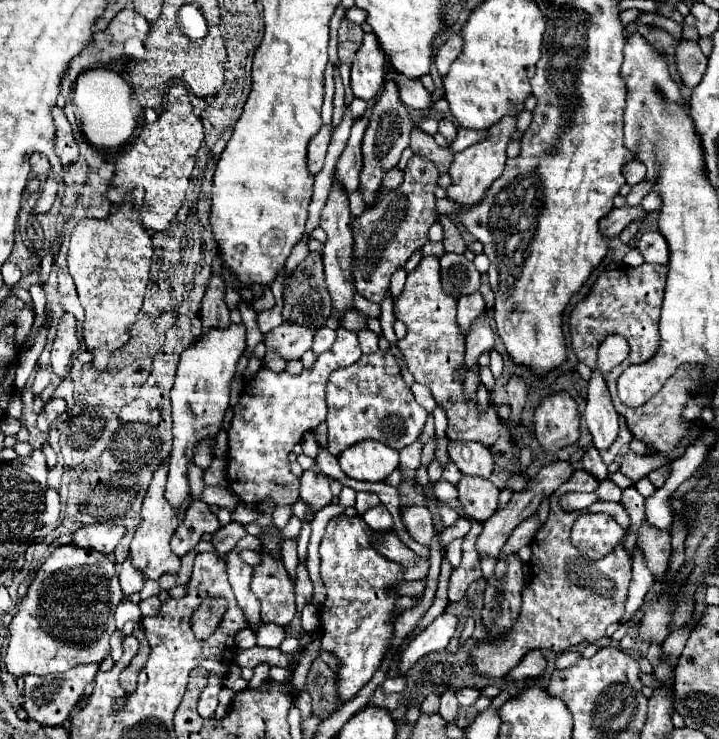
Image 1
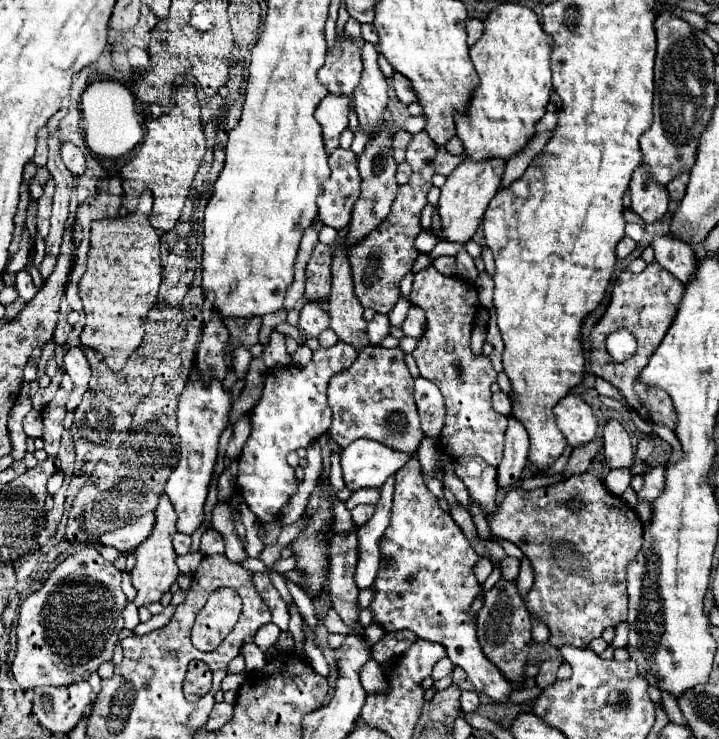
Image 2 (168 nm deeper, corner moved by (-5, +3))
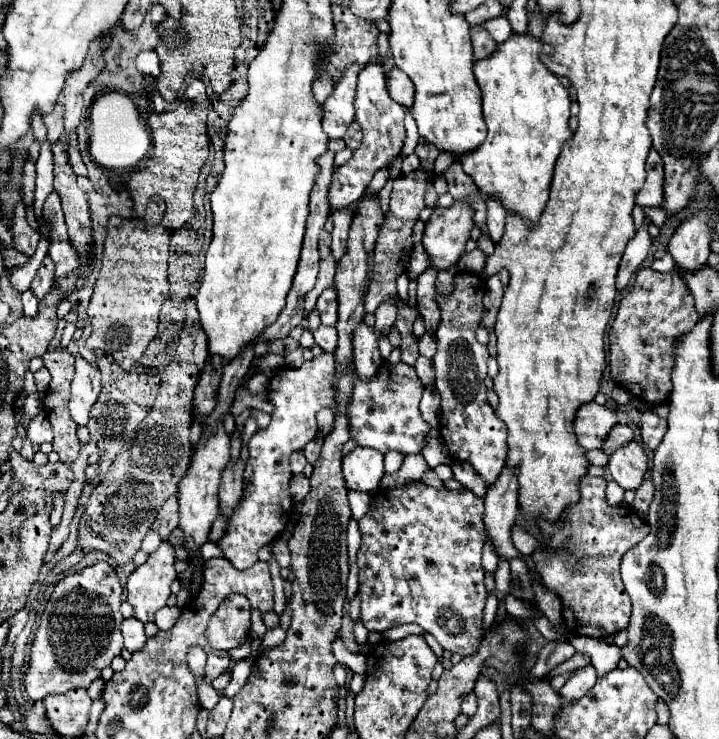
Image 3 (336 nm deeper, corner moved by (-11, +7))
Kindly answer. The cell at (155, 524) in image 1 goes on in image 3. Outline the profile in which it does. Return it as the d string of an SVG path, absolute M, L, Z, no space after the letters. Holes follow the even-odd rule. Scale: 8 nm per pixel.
M162 542L162 546L148 556L148 562L138 566L136 572L128 576L128 602L134 608L134 618L142 624L154 622L156 610L166 606L170 584L176 580L174 560L176 554L172 544Z

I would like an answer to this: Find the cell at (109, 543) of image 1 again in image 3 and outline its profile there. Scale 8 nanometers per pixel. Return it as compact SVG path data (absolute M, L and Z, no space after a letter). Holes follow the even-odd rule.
M170 496L166 500L166 504L162 506L152 530L158 532L164 540L168 540L170 532L178 526L178 498L176 496Z

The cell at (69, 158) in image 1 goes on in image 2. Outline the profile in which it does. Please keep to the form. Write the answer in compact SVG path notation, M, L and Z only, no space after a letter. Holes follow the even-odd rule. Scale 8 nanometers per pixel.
M64 142L60 154L62 154L62 160L64 160L66 168L68 168L74 176L84 174L84 170L86 170L86 158L84 158L84 152L82 152L78 146L74 146L72 142Z

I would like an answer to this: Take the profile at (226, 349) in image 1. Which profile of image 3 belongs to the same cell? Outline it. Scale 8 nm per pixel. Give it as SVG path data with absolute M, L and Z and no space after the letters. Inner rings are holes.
M216 426L214 436L202 436L198 442L192 462L184 474L184 480L180 482L178 488L178 502L180 502L180 530L184 532L184 548L188 552L198 550L208 542L208 534L212 528L214 518L218 516L218 484L220 484L220 474L224 466L230 460L230 438L224 432L224 426Z

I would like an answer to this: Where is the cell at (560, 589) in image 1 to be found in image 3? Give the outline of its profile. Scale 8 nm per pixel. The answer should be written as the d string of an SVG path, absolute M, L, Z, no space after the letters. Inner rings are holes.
M584 476L580 502L568 506L558 524L544 524L544 520L538 524L548 546L532 556L546 588L562 600L568 632L590 638L606 638L628 628L632 604L620 580L620 558L648 536L648 524L632 506L606 504L606 484L602 476Z

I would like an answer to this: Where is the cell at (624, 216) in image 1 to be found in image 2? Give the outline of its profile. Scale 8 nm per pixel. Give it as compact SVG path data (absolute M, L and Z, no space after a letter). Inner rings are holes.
M640 166L632 174L630 182L630 194L632 194L632 206L630 210L644 222L652 224L658 222L666 210L668 210L668 196L666 188L656 184L652 176Z

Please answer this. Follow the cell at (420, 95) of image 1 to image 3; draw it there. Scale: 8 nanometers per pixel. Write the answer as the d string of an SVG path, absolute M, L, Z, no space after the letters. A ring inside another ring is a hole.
M392 68L386 76L386 88L388 94L402 104L404 108L412 106L412 96L414 96L414 88L412 88L412 80L408 80L408 76L404 72L400 72L400 68Z

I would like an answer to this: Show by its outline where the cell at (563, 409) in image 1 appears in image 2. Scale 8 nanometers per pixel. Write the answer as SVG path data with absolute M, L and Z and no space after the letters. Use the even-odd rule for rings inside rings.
M574 394L564 396L556 404L554 414L556 414L556 424L560 432L564 434L564 438L572 448L592 442L596 438L596 426L598 426L596 416L580 396L574 396Z

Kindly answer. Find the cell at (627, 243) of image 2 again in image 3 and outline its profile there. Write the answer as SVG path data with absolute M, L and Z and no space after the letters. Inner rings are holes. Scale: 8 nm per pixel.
M645 217L643 225L636 230L634 238L626 246L626 252L622 256L622 262L620 262L620 268L618 268L618 276L616 276L616 288L618 288L618 292L630 286L632 276L636 274L636 270L640 268L640 264L648 256L648 250L652 246L652 240L648 236L648 225L650 223L651 220Z

